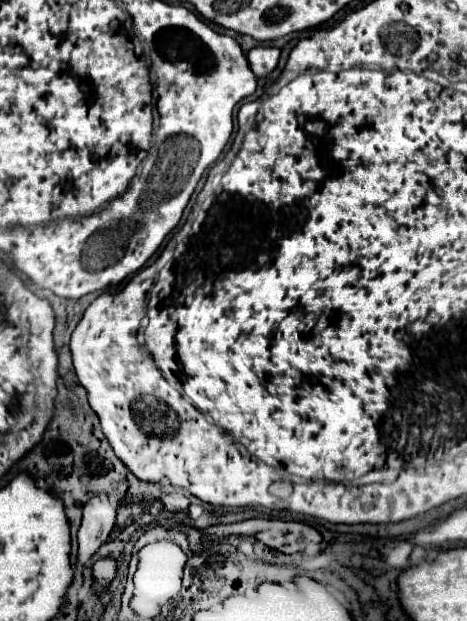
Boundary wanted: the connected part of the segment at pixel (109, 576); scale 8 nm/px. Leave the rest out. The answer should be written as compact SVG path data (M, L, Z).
M100 559L94 563L94 579L96 587L106 587L116 577L116 561L114 559Z

